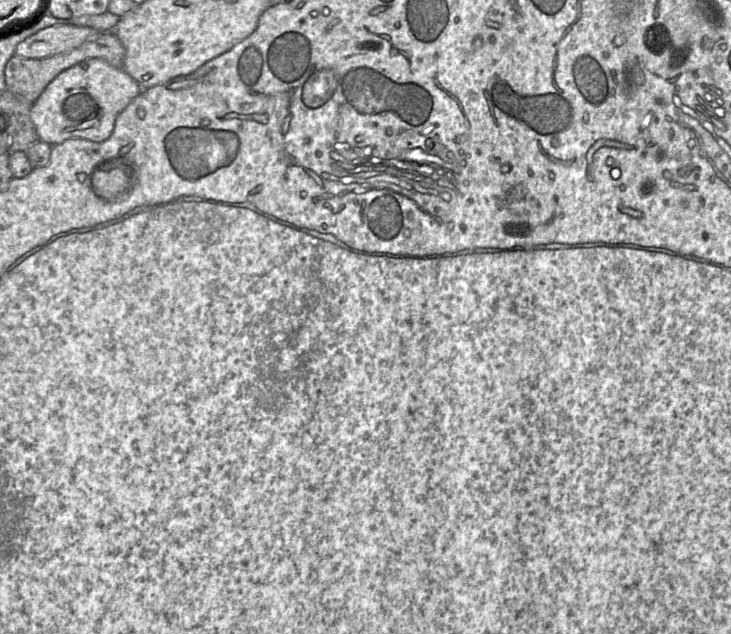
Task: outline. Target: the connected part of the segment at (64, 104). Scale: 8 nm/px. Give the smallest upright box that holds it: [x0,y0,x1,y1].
[31,58,141,146]

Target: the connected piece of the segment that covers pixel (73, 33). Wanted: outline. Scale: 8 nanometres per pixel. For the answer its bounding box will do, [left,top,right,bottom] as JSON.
[14,25,104,58]

